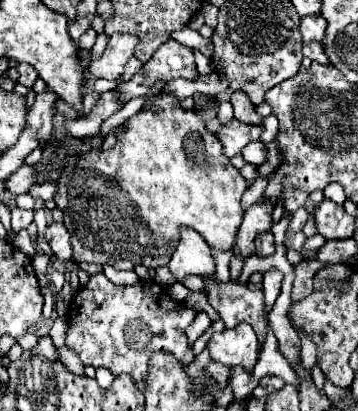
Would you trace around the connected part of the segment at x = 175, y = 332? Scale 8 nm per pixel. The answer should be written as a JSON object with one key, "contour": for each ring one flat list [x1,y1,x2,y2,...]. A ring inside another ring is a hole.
{"contour":[[98,273,94,277,90,277,88,285,82,287,78,291,78,295,74,297,74,301,70,303,68,309,68,331,66,331,66,347,72,349,84,365,92,365,92,367,106,367,110,369,116,377,118,375,130,375,134,379,134,385,138,391,146,393,148,383,146,383,146,375,148,375,148,357,156,351,164,351,164,353,172,353,180,363,190,363,194,361,192,355,192,347,188,347,184,329,194,321,196,311,184,305,174,303,160,285,148,285,148,281,144,285,132,285,132,287,118,287,114,283,110,283,104,273]]}

